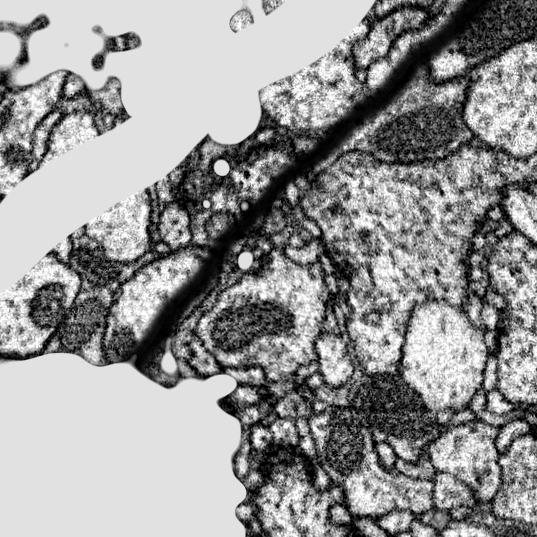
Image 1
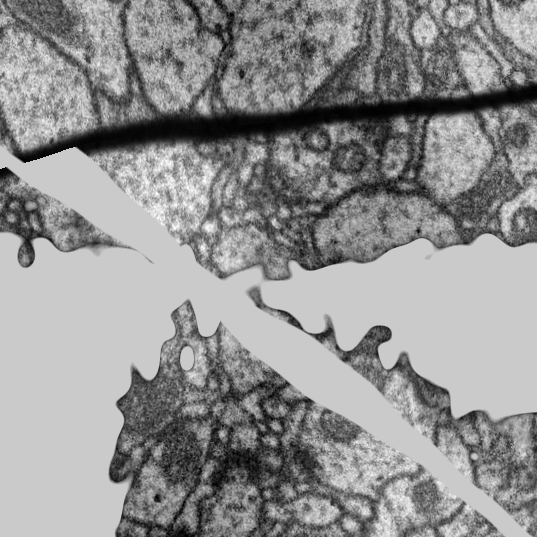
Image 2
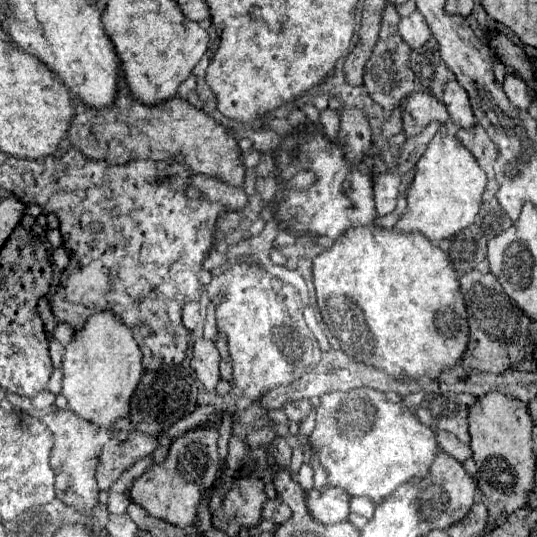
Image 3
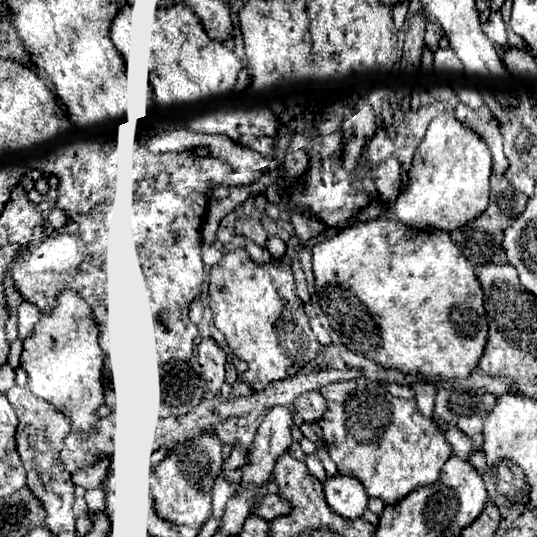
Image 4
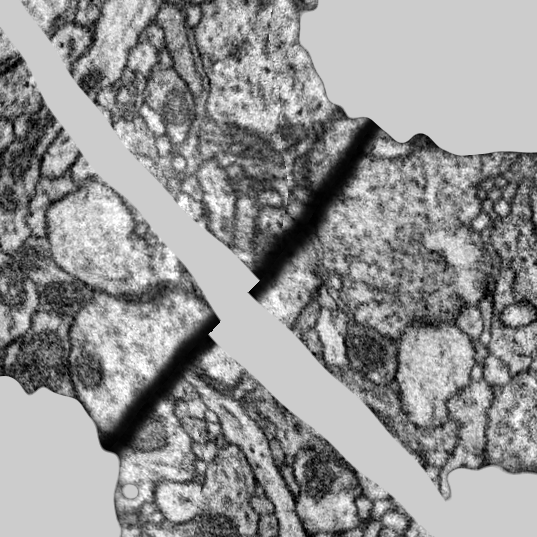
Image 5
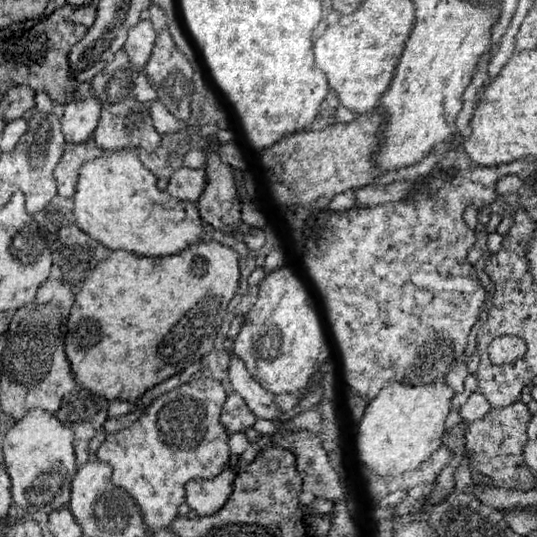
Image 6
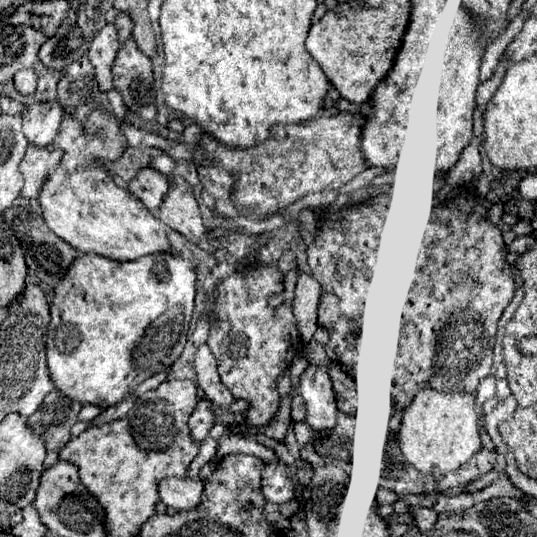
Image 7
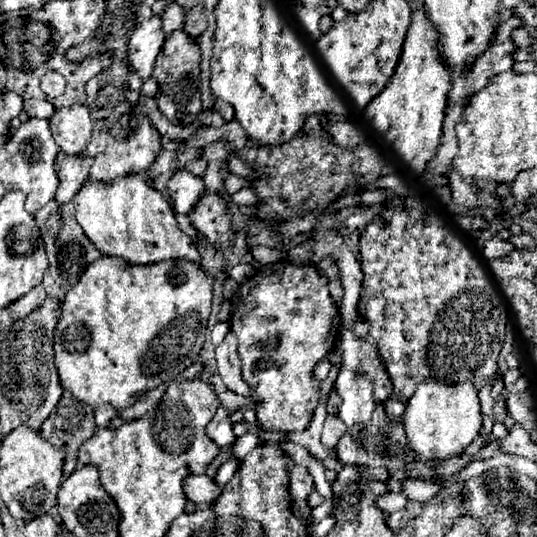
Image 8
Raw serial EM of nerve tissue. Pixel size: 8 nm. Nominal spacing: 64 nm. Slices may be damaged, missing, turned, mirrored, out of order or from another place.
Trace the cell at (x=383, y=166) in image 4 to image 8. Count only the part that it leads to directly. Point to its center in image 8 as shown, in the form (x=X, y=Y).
(x=186, y=192)

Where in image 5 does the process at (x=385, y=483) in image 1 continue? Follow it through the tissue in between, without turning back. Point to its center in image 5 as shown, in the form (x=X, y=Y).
(x=327, y=504)

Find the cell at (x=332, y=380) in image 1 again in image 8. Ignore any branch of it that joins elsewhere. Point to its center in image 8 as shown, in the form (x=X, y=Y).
(x=357, y=406)

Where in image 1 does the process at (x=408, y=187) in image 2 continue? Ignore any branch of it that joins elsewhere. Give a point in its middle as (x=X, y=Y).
(x=87, y=259)

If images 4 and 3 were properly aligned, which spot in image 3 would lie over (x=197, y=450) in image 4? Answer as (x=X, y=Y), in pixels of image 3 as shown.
(x=194, y=457)

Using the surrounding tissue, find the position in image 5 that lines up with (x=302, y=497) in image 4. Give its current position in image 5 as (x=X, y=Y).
(x=227, y=488)

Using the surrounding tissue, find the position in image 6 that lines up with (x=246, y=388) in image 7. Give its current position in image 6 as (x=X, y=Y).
(x=279, y=386)

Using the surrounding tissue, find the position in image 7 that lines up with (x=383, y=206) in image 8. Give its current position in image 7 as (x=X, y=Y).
(x=333, y=219)

